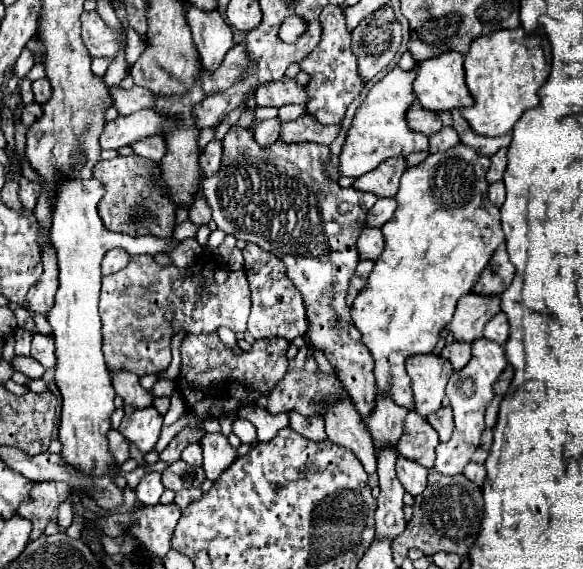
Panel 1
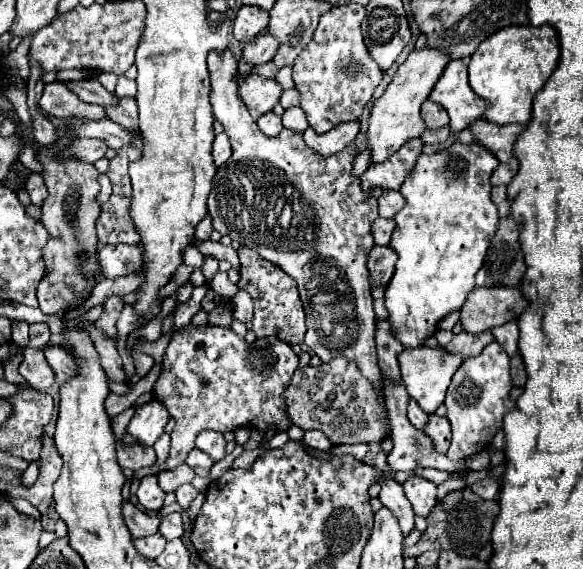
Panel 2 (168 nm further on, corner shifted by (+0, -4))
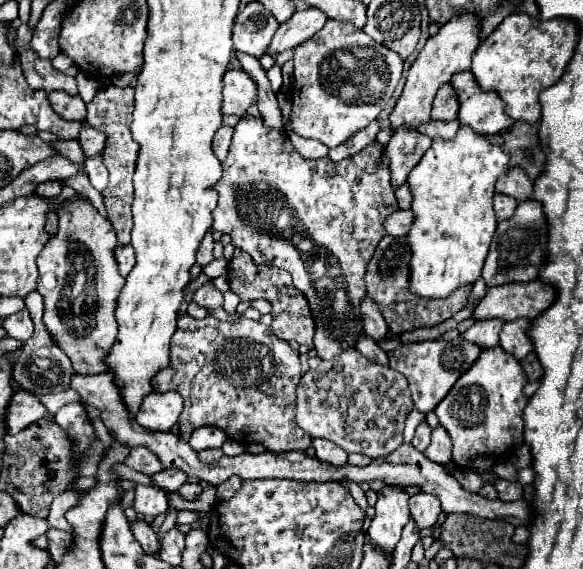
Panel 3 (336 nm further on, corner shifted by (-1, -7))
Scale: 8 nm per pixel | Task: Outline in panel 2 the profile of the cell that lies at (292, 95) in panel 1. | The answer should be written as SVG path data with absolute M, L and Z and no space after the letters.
M250 74L246 80L238 78L238 86L240 86L242 102L250 110L256 110L260 114L270 112L280 102L282 86L276 80L266 80L256 74Z

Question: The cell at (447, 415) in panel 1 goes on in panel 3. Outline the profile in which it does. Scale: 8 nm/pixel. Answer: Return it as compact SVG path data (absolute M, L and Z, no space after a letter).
M441 427L433 429L431 443L429 443L425 455L433 463L439 463L439 465L445 465L451 461L451 441L449 441L449 435L445 433L445 429L441 429Z

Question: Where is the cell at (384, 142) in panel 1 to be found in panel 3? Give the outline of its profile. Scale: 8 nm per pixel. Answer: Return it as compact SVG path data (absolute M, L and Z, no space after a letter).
M471 11L461 13L457 17L451 17L437 31L437 35L431 35L427 39L425 47L421 49L421 53L417 55L415 63L409 69L405 89L403 89L395 109L391 113L391 129L397 129L401 125L417 127L417 125L429 121L431 119L431 105L433 105L437 89L443 83L449 83L457 71L467 71L471 67L471 57L477 51L479 43L481 43L481 25L479 25L479 17L473 15Z

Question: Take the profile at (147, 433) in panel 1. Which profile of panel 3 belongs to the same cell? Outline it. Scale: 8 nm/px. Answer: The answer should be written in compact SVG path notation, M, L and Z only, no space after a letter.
M167 391L167 393L149 393L137 413L137 423L145 429L151 431L169 431L183 409L183 399L179 393L175 391Z

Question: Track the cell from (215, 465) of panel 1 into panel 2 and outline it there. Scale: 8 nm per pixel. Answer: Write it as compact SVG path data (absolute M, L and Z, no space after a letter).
M204 430L196 438L196 448L206 452L214 462L220 462L226 456L226 440L220 432Z

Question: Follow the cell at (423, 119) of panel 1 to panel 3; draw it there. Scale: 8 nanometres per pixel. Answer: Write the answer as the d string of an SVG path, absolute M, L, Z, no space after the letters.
M445 83L437 91L437 97L433 101L431 117L433 119L439 119L439 121L453 121L453 119L457 119L457 113L459 113L457 93L455 93L455 89L453 89L451 83Z

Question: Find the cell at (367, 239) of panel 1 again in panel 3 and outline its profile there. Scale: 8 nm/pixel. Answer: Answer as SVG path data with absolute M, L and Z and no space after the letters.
M397 211L393 215L389 215L389 219L385 221L385 229L387 229L387 235L393 235L393 237L401 237L401 235L407 235L411 225L413 225L413 211Z

